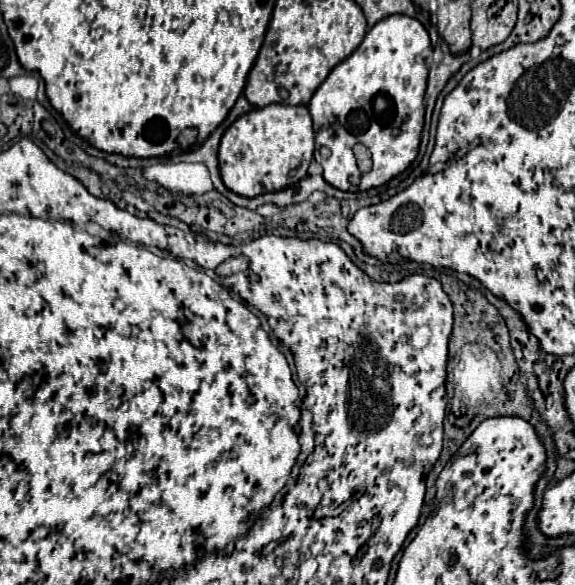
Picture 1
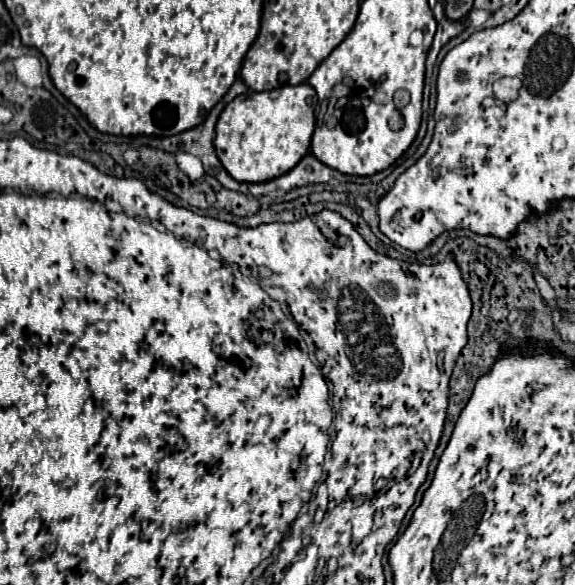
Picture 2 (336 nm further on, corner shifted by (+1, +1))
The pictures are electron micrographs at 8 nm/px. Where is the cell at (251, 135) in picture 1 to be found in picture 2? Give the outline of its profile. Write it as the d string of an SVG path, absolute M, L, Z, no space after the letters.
M309 83L279 85L271 91L245 91L219 115L215 153L229 175L245 183L263 183L291 171L307 153L315 129L315 89Z

